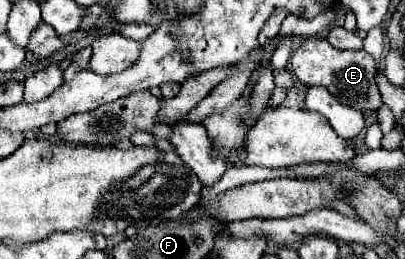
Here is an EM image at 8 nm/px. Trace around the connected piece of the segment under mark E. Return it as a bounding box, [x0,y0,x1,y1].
[290,38,382,112]

